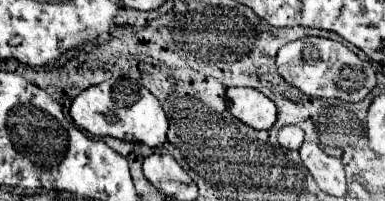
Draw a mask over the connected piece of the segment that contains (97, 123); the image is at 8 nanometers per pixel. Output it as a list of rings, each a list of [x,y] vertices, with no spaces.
[[[110,78],[80,92],[70,106],[70,116],[76,126],[94,136],[114,136],[124,142],[138,142],[150,148],[160,148],[162,142],[166,142],[168,118],[158,98],[146,86],[130,78]]]

